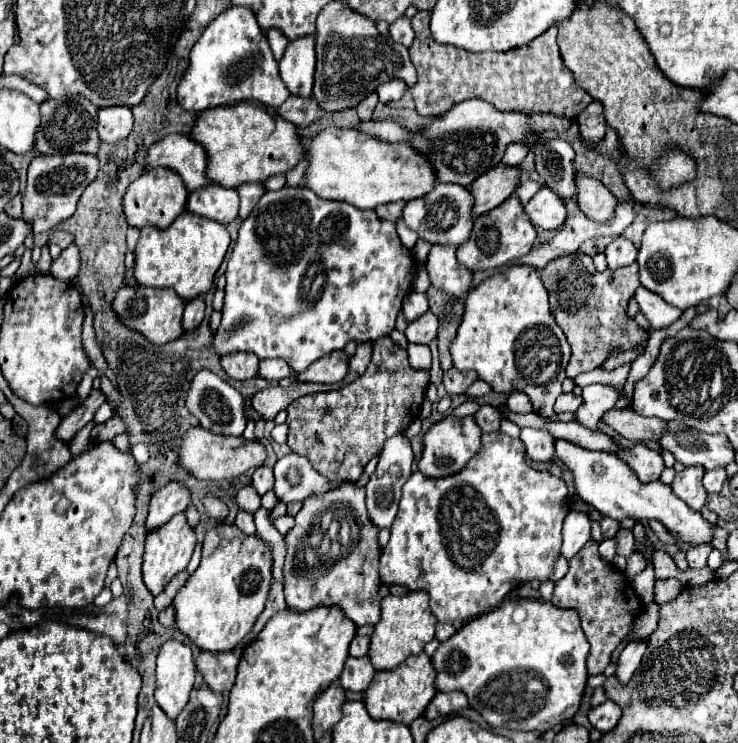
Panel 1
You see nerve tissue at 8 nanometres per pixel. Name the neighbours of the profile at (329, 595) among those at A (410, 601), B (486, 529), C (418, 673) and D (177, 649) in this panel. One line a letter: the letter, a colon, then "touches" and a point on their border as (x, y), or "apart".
A: touches (380, 611)
B: touches (378, 566)
C: apart
D: apart

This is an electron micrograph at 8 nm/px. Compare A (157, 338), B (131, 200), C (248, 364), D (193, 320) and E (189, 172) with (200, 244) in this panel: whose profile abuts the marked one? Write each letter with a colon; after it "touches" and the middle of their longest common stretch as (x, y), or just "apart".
A: touches (163, 288)
B: touches (167, 226)
C: apart
D: touches (193, 298)
E: apart

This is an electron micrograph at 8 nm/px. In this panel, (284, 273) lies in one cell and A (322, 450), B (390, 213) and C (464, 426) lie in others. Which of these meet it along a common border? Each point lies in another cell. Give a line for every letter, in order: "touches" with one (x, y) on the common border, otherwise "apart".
A: touches (380, 337)
B: touches (383, 219)
C: apart

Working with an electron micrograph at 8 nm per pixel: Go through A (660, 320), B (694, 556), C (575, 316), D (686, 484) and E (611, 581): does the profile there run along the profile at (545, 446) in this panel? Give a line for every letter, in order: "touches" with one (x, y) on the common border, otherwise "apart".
A: apart
B: apart
C: apart
D: apart
E: apart

